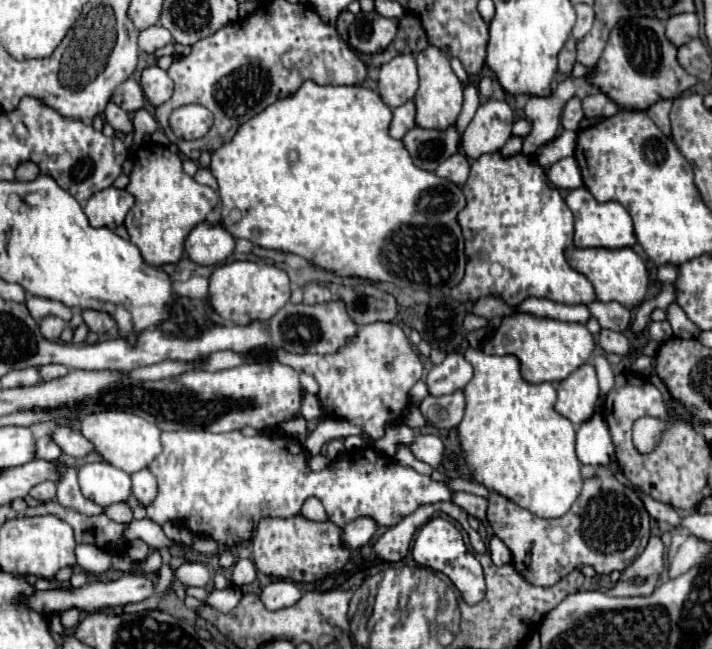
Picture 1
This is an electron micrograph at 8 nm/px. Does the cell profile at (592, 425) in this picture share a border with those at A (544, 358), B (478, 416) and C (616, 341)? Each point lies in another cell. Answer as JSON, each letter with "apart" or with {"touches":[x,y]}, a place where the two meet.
{"A":"apart","B":{"touches":[574,447]},"C":"apart"}

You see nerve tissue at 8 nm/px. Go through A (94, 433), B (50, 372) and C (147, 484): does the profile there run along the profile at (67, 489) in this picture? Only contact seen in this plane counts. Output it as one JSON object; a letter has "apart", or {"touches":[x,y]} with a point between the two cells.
{"A":"apart","B":"apart","C":"apart"}

